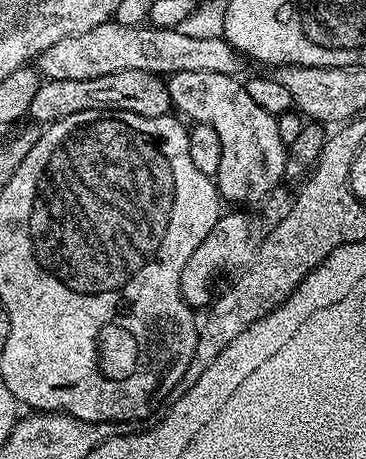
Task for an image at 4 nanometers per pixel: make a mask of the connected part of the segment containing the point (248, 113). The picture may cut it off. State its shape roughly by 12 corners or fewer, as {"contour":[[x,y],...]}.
{"contour":[[178,71],[173,110],[218,135],[225,202],[283,179],[277,114],[243,80]]}

